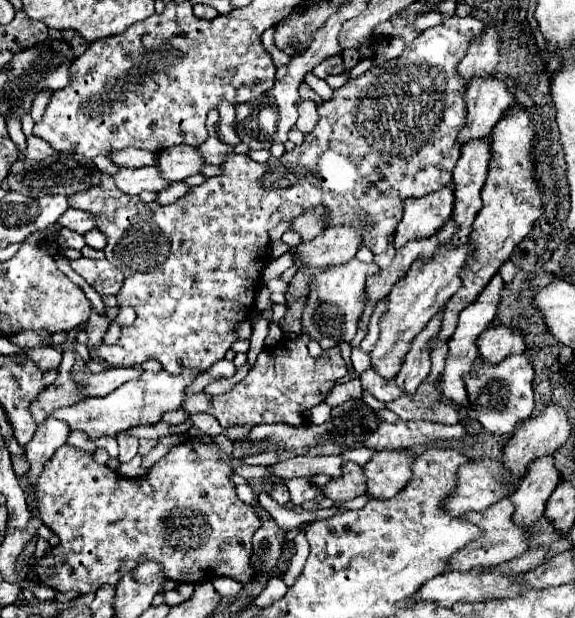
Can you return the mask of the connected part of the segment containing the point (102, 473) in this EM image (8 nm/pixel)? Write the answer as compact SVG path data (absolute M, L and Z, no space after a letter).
M188 438L186 442L174 446L160 462L156 462L148 476L144 476L144 478L124 478L124 476L120 476L120 474L116 476L116 472L110 470L108 466L96 464L94 458L92 458L92 454L82 452L82 450L78 450L78 448L74 448L74 446L68 446L68 444L60 446L60 448L56 450L56 454L46 462L46 466L44 466L40 478L38 478L38 492L36 492L36 498L40 496L40 516L42 516L44 524L46 524L48 528L52 528L52 532L60 538L60 544L58 544L56 548L50 548L42 558L30 554L28 560L26 560L28 568L34 570L38 582L42 582L42 584L54 588L56 592L78 590L78 592L82 592L82 594L84 594L84 592L96 592L98 588L102 588L102 586L106 586L106 584L116 586L116 584L120 582L120 578L122 578L126 572L134 570L134 568L142 562L142 558L148 560L148 562L158 562L158 564L162 564L162 574L164 574L164 578L166 578L166 580L174 580L174 582L190 582L190 584L194 584L194 582L206 582L206 574L208 574L208 576L230 576L230 578L234 578L234 580L238 580L238 582L242 582L242 584L252 582L254 576L256 576L256 570L250 566L252 536L254 536L254 530L258 530L260 520L258 520L258 516L254 514L254 510L246 508L246 504L244 504L242 500L238 500L238 496L236 496L236 486L234 486L234 484L230 482L230 478L228 478L228 476L232 474L232 468L230 468L228 464L224 464L224 462L218 460L218 452L220 452L220 448L218 448L214 442L202 444L202 442L194 440L194 438Z

